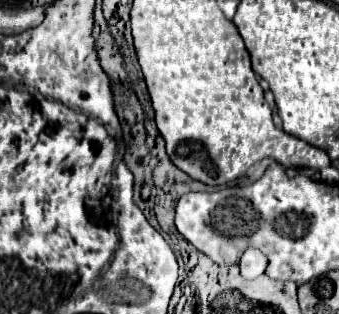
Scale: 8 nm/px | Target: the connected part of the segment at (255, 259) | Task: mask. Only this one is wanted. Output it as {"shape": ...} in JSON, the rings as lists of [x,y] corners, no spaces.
{"shape":[[[245,250],[243,256],[241,256],[241,276],[247,278],[247,280],[253,280],[261,274],[265,274],[265,268],[267,268],[267,260],[265,260],[265,254],[263,252],[257,252],[257,250]]]}

